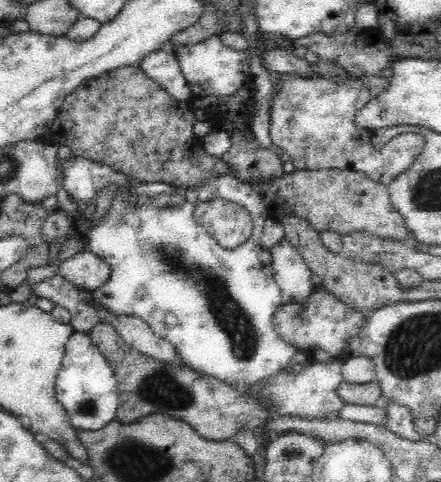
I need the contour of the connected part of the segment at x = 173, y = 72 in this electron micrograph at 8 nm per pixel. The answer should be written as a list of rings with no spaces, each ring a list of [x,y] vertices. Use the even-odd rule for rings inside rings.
[[[168,48],[163,52],[148,52],[140,67],[146,76],[158,83],[176,100],[185,101],[190,98],[190,85],[178,67],[176,55],[172,55]]]

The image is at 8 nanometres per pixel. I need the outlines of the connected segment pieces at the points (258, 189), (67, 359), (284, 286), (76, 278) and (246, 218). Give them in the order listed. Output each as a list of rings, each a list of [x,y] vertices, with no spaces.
[[[350,169],[327,171],[298,170],[272,180],[236,179],[248,184],[253,192],[261,196],[269,218],[282,222],[284,218],[300,218],[309,223],[319,234],[331,231],[342,237],[354,232],[368,233],[381,240],[414,242],[408,232],[404,216],[393,208],[386,185],[373,181],[366,173]]]
[[[74,331],[65,343],[65,355],[55,378],[55,397],[73,426],[80,431],[95,431],[114,421],[120,406],[117,386],[113,368],[92,344],[90,335]]]
[[[285,237],[272,245],[268,253],[271,270],[281,288],[283,304],[300,303],[317,290],[311,283],[312,272],[296,247]]]
[[[89,250],[68,258],[59,266],[59,274],[77,287],[92,291],[108,282],[110,267]]]
[[[220,199],[198,204],[194,219],[227,250],[244,244],[253,232],[253,221],[248,210]]]

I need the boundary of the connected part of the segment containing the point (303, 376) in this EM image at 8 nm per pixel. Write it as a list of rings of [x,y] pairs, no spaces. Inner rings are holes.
[[[333,356],[327,361],[312,361],[312,364],[304,364],[300,372],[293,374],[291,370],[280,370],[268,376],[266,380],[260,380],[254,386],[254,390],[260,387],[260,394],[267,401],[272,401],[273,413],[279,416],[302,417],[310,420],[338,419],[344,401],[338,397],[336,390],[343,381],[341,368],[343,360]]]

